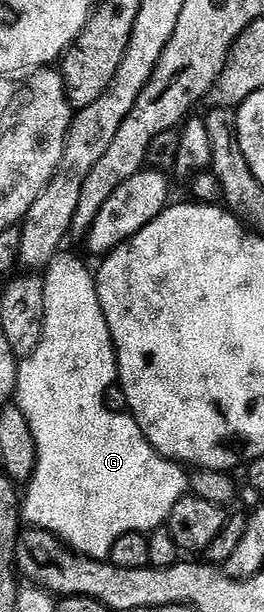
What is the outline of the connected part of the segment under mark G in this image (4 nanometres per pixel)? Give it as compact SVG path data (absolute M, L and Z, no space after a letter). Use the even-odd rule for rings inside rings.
M59 253L55 255L54 260L47 263L44 268L44 278L46 280L44 287L44 309L46 310L44 333L36 353L32 353L27 359L21 360L18 364L16 406L22 410L24 417L28 417L28 425L32 425L32 437L36 437L36 445L38 446L38 464L24 491L24 519L25 522L26 519L30 522L29 526L31 528L49 531L55 538L62 540L71 551L76 551L79 555L86 556L87 559L106 561L109 560L110 550L116 545L116 541L120 541L120 537L124 537L124 533L129 531L151 533L169 520L172 505L176 505L176 501L180 501L182 496L187 494L188 475L175 460L165 459L154 446L146 442L140 425L133 417L123 417L107 409L104 396L108 388L115 386L118 378L118 354L114 352L114 342L110 336L108 321L102 312L95 276L92 271L86 268L84 260L66 254Z

